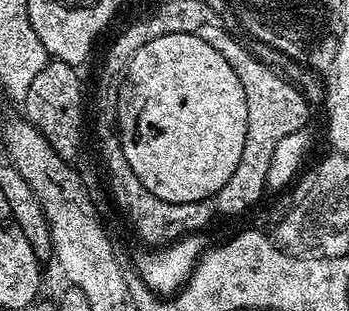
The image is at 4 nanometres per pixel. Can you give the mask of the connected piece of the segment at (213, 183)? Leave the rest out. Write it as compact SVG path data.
M174 34L173 36L157 36L157 40L149 40L131 57L127 64L125 81L121 86L121 97L117 111L117 133L121 140L121 148L125 152L125 160L129 160L129 168L137 172L137 180L153 192L153 196L161 196L161 200L173 204L189 204L197 200L205 200L213 196L233 176L233 168L237 168L237 160L241 160L241 148L245 148L245 132L247 131L247 105L245 92L241 88L241 80L237 80L237 72L229 68L225 56L217 52L199 34Z

